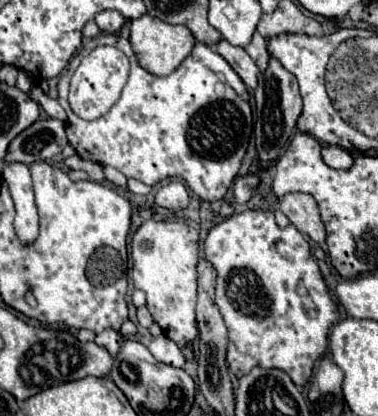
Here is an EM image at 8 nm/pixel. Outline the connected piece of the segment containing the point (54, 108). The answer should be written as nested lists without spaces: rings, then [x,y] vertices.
[[[36,87],[32,93],[30,93],[32,99],[36,99],[40,103],[40,107],[54,119],[60,119],[60,121],[66,121],[66,111],[60,107],[60,103],[56,99],[50,99],[44,95],[44,91],[40,87]]]

